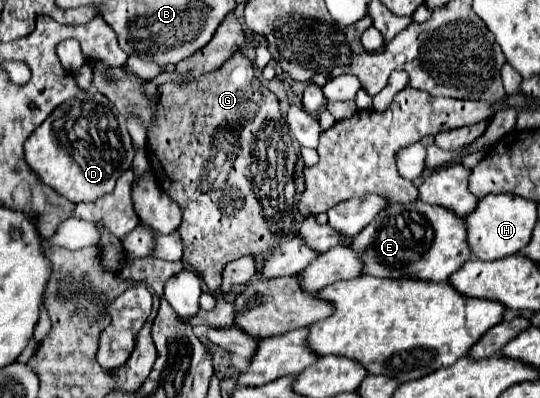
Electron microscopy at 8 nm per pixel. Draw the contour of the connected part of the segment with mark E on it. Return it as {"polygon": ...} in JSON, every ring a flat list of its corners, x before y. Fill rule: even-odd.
{"polygon":[[420,199,412,203,392,203,354,239,352,249,362,253,366,271,374,277,416,277,428,281,446,281,466,261,472,251,468,245,466,221,454,211,430,205]]}

